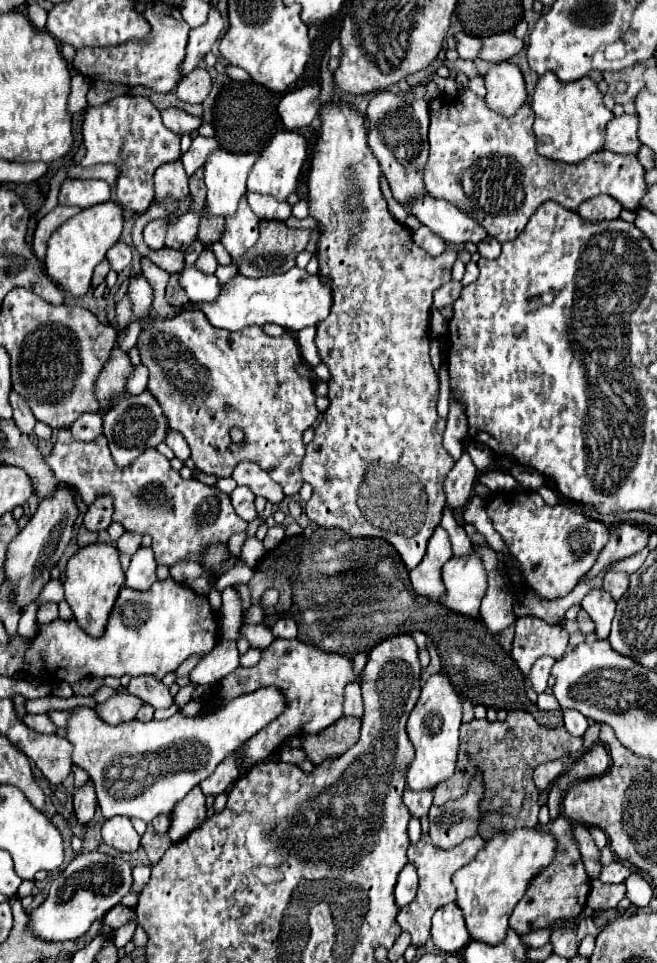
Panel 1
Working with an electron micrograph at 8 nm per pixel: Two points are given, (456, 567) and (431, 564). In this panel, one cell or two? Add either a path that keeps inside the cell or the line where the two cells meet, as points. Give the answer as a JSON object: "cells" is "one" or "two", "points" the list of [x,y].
{"cells":"two","points":[[439,600],[439,598],[444,596],[441,570],[444,563],[449,561],[451,555]]}

